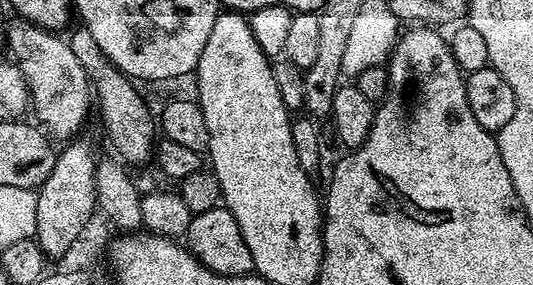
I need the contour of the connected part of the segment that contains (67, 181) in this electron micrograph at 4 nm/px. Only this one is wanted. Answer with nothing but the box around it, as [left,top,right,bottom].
[35,139,98,259]

